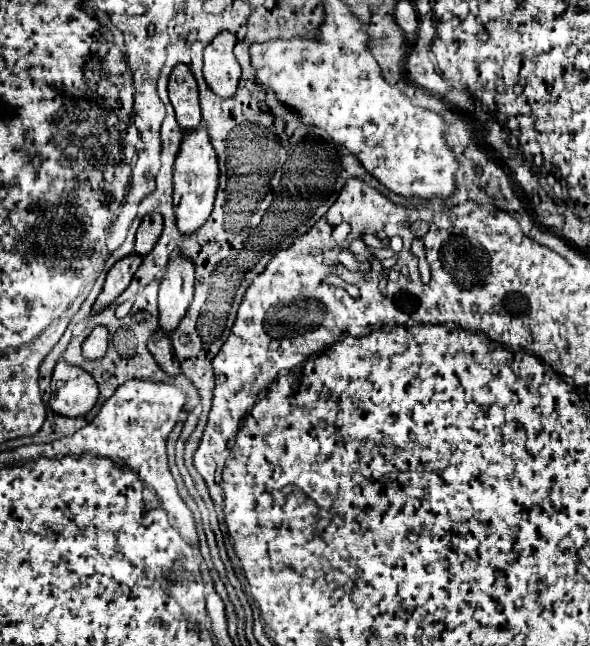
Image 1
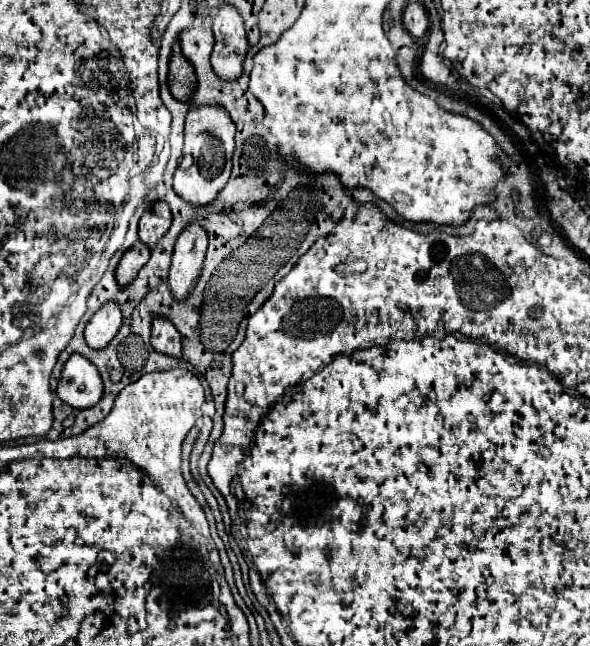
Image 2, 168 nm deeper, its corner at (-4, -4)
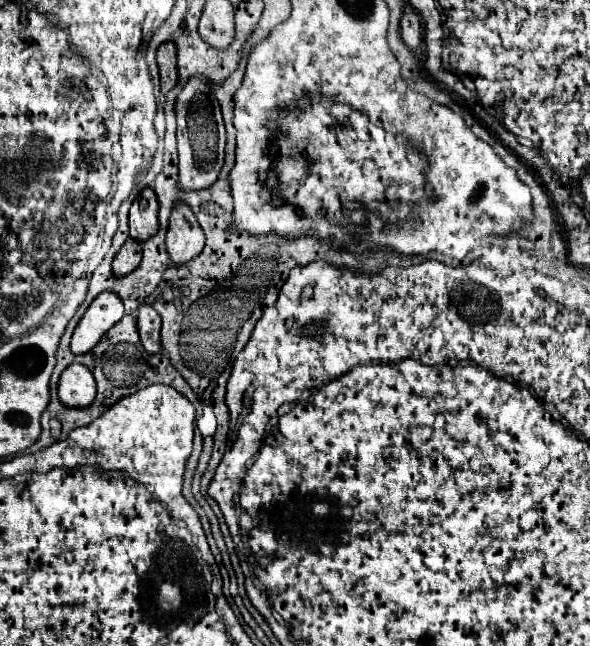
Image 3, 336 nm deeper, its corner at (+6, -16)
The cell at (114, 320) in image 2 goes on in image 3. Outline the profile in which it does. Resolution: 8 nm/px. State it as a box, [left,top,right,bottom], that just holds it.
[72,292,124,354]

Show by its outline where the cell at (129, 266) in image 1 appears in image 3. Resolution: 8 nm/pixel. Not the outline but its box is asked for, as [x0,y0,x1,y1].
[112,240,142,278]

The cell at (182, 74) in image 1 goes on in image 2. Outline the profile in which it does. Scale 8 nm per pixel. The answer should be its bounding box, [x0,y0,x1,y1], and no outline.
[168,40,196,102]

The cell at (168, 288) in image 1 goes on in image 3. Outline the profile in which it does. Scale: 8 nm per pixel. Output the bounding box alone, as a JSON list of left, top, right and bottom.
[166,204,204,266]

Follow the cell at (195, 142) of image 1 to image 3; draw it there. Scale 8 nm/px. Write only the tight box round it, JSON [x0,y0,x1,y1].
[176,76,226,190]

